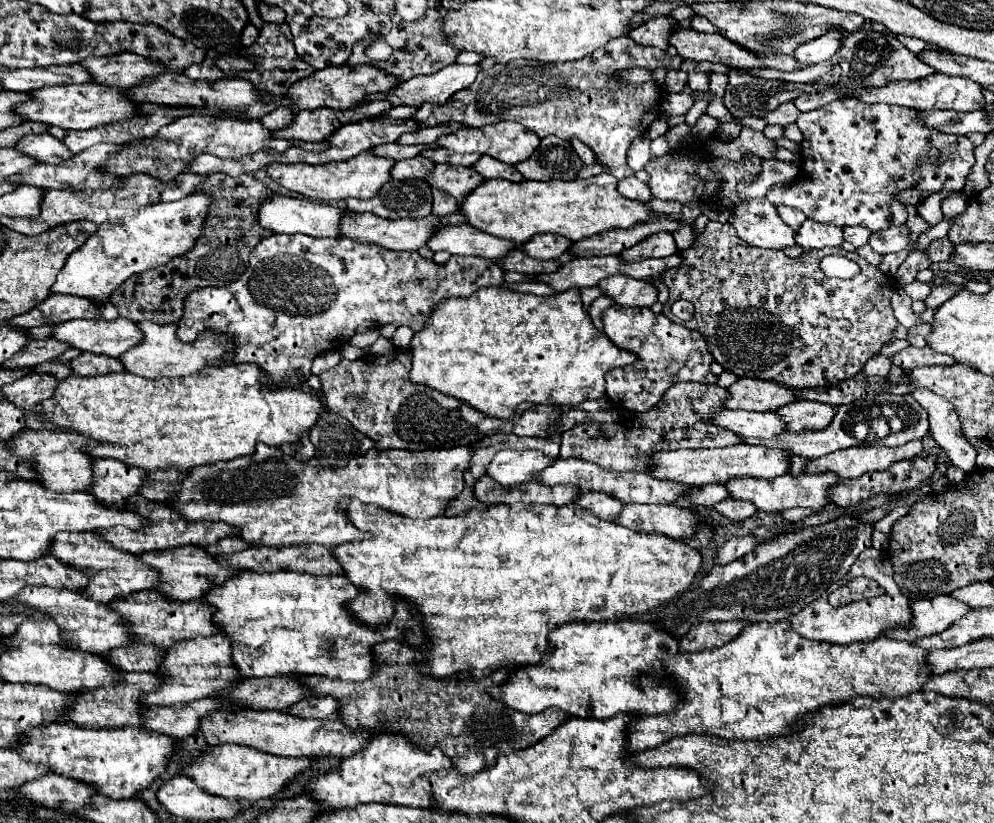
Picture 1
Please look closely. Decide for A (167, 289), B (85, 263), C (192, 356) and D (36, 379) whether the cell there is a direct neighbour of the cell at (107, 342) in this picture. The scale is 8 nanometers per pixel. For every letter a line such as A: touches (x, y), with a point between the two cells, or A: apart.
A: touches (127, 318)
B: touches (108, 319)
C: touches (138, 343)
D: apart

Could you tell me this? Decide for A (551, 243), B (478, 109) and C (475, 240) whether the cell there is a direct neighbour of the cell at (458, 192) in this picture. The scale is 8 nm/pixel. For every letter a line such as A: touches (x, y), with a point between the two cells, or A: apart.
A: apart
B: apart
C: apart

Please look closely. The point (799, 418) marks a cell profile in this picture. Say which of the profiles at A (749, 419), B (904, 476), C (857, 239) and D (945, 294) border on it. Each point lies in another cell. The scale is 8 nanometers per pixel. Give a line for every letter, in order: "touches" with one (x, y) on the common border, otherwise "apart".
A: touches (782, 419)
B: apart
C: apart
D: apart

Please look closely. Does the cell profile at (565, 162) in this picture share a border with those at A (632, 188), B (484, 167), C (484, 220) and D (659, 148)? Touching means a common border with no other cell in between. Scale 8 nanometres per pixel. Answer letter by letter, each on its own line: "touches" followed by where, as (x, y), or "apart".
A: apart
B: touches (518, 171)
C: touches (550, 180)
D: apart

